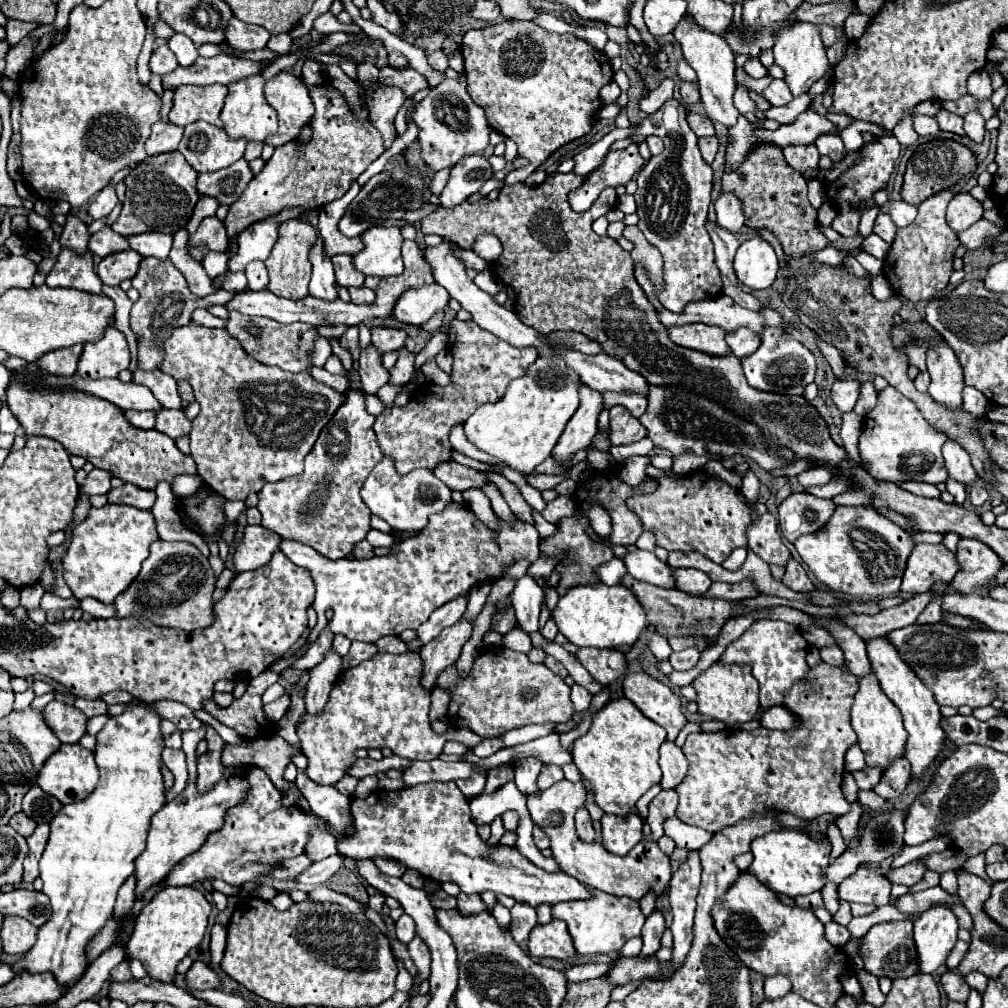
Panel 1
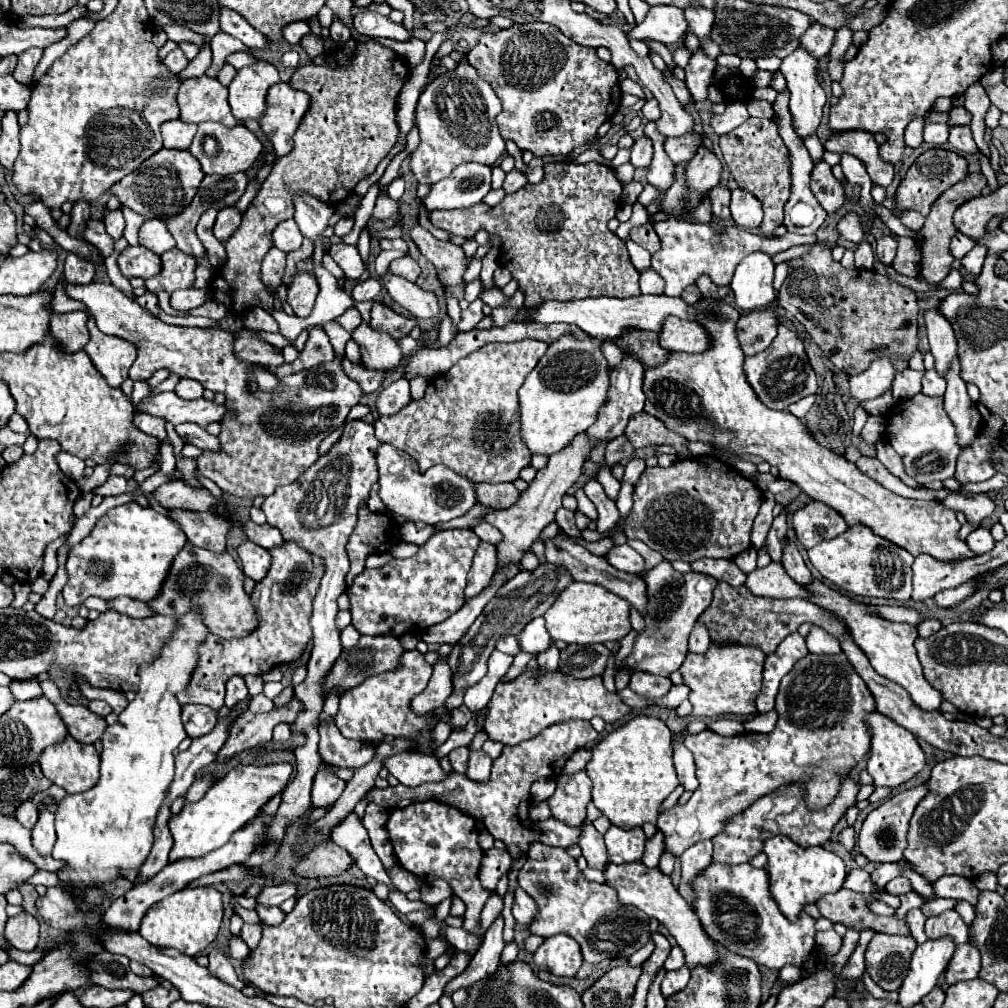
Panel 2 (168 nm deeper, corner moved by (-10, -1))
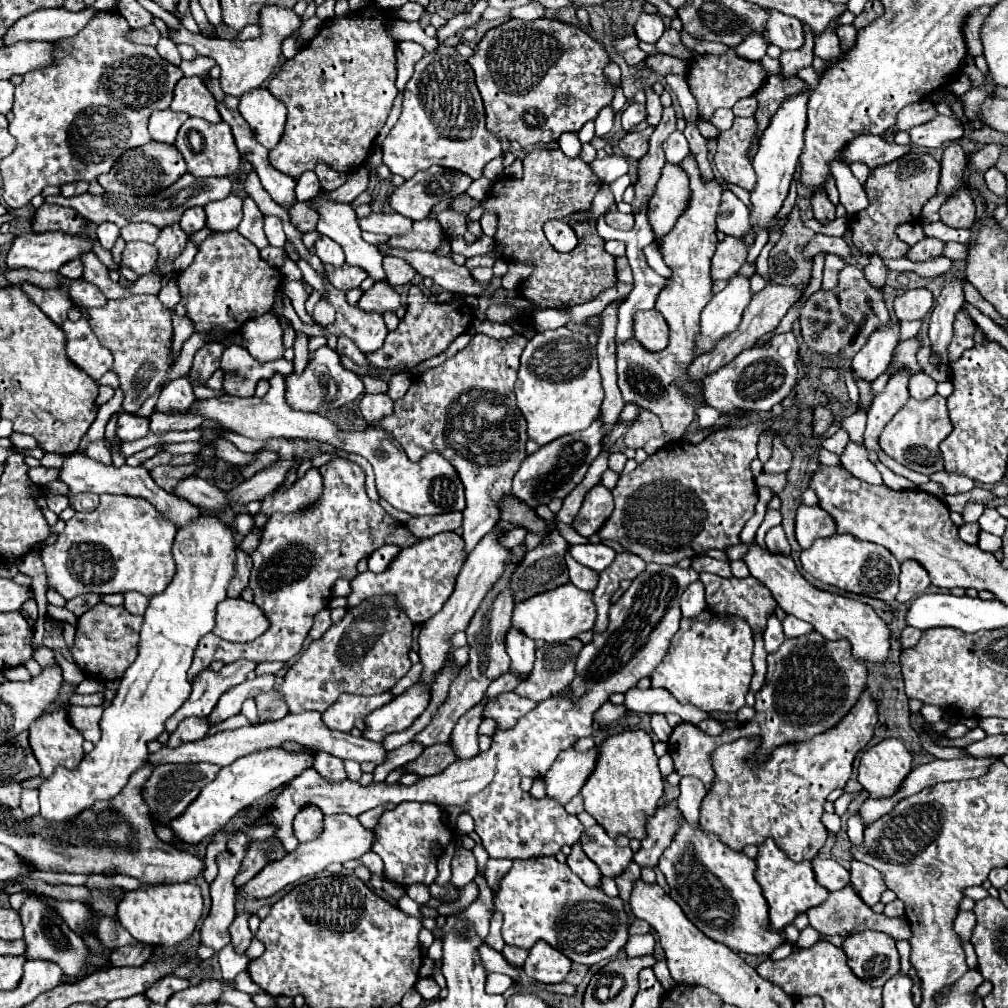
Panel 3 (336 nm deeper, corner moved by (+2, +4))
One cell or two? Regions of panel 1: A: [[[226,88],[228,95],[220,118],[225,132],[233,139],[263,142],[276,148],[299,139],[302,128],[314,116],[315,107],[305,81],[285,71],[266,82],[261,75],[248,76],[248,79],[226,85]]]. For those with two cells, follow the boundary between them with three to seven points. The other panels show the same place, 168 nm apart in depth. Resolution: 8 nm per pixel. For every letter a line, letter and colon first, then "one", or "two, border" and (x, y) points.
A: two, border (265, 82), (263, 88), (265, 101), (275, 111), (277, 120), (276, 131), (265, 142)

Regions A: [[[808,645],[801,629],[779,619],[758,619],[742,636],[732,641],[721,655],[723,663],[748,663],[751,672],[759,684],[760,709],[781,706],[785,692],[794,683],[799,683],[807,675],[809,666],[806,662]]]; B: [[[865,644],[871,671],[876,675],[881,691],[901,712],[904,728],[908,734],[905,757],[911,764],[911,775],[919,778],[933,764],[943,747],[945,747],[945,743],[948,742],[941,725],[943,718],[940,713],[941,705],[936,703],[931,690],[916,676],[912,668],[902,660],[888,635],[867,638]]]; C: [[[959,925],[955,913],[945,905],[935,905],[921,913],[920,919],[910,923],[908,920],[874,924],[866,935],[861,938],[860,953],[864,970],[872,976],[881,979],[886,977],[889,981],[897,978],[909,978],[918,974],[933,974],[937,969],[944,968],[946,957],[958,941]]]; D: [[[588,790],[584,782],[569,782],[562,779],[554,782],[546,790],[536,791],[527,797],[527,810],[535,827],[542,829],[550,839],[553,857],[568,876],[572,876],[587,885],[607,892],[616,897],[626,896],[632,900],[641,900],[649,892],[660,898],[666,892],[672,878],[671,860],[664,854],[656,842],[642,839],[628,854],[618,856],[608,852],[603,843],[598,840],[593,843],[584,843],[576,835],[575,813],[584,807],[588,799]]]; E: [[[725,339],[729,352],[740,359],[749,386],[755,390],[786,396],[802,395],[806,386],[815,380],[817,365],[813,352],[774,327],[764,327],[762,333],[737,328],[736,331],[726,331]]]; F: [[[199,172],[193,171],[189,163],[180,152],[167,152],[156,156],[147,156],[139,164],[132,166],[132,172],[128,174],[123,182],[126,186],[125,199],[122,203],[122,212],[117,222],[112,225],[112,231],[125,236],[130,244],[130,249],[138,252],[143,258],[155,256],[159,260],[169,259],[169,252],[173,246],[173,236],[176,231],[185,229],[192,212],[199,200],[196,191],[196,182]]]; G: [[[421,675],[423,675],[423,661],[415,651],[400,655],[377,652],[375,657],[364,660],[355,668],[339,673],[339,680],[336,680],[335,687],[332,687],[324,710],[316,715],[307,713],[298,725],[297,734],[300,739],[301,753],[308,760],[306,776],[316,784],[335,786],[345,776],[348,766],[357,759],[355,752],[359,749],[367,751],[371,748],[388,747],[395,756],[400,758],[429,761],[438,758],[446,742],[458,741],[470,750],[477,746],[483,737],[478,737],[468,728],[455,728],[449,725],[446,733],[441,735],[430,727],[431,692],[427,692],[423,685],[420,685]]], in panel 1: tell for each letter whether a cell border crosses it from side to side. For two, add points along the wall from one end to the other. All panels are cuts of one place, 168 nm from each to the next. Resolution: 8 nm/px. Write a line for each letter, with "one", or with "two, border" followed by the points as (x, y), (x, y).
A: one
B: one
C: two, border (913, 923), (911, 937), (916, 952), (917, 972)
D: one
E: two, border (761, 333), (759, 346), (751, 353), (738, 358)
F: two, border (170, 235), (163, 231), (149, 230), (127, 237)
G: one

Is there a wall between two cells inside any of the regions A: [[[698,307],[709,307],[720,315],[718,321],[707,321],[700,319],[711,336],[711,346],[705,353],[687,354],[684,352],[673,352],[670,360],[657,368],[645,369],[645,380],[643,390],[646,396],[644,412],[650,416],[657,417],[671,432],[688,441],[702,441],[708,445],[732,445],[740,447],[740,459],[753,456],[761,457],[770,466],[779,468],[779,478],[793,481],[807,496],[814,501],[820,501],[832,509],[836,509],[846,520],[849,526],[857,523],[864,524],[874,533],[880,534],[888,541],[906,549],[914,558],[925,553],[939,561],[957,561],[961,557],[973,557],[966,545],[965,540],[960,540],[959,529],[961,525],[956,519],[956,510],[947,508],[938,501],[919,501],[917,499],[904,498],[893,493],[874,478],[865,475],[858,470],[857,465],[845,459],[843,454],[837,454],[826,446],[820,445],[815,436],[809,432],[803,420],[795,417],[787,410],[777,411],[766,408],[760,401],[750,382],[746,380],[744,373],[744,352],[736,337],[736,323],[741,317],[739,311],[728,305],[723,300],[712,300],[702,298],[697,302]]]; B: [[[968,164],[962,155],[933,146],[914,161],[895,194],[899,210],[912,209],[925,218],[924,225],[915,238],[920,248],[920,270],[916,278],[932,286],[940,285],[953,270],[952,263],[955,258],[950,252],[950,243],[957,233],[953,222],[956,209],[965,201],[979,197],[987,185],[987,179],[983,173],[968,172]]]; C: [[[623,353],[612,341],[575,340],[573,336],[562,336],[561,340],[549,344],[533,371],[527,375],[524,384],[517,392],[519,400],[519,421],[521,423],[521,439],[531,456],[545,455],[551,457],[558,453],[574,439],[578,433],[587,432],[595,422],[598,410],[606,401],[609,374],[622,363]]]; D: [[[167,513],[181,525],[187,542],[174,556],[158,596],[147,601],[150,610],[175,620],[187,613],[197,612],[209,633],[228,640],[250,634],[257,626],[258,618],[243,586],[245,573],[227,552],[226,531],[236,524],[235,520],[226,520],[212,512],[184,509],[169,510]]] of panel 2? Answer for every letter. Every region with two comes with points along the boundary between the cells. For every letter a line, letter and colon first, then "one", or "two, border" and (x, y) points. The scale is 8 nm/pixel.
A: one
B: two, border (969, 174), (952, 184), (930, 206), (926, 217)
C: two, border (602, 342), (600, 352), (606, 361), (608, 374)
D: two, border (187, 542), (189, 541), (198, 547), (207, 548), (214, 552), (226, 552)

